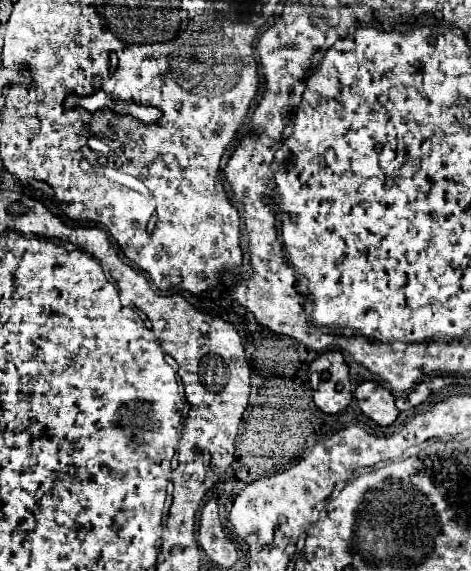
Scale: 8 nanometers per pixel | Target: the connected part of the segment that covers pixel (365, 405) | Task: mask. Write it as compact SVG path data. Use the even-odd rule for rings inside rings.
M362 382L356 388L356 400L362 412L380 426L390 426L398 418L394 396L378 382Z

